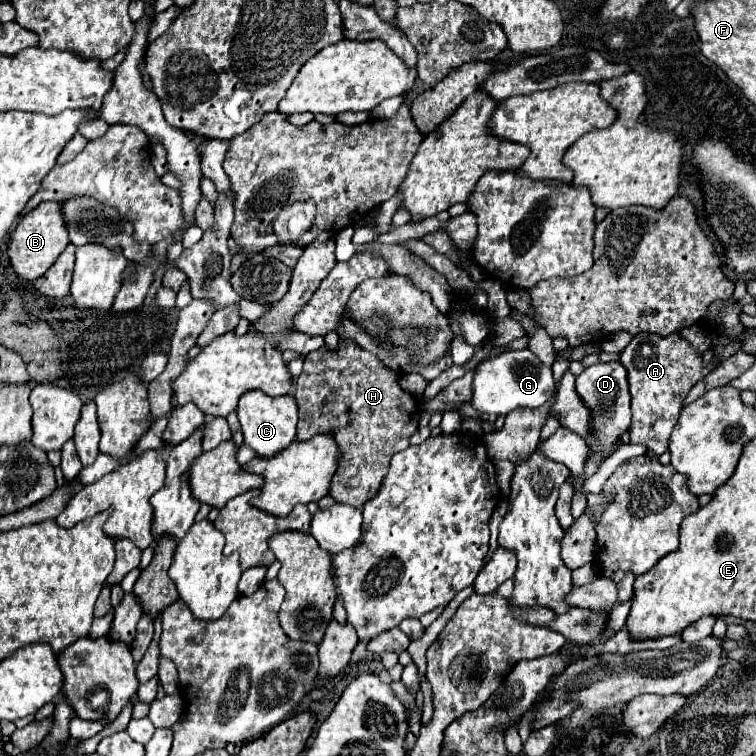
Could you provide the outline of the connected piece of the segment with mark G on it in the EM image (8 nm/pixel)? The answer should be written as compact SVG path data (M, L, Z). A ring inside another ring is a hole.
M516 350L500 354L498 358L486 360L478 366L474 378L472 406L480 412L506 416L516 408L540 408L554 394L552 368L542 364L530 350Z

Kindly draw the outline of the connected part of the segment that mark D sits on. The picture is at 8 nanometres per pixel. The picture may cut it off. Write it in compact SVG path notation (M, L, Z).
M600 362L590 368L586 368L576 378L576 392L584 406L590 410L590 430L592 430L592 444L590 454L602 452L602 456L610 456L614 452L614 446L622 440L622 434L628 432L632 424L630 414L630 392L626 386L626 370L622 370L620 362Z

